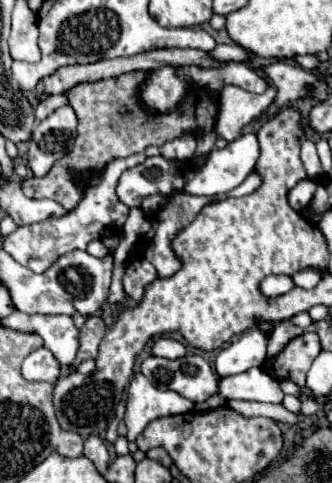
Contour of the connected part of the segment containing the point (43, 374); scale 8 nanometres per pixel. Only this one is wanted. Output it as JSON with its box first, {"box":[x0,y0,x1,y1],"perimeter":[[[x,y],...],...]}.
{"box":[23,347,61,383],"perimeter":[[[45,347],[33,351],[25,361],[23,361],[23,377],[27,381],[47,381],[55,383],[61,375],[61,365],[53,357],[53,353]]]}

